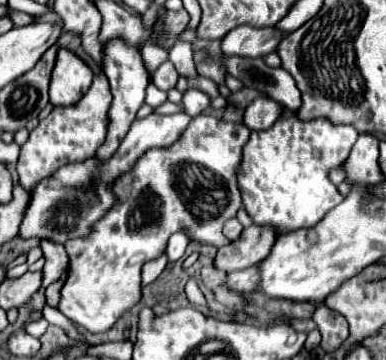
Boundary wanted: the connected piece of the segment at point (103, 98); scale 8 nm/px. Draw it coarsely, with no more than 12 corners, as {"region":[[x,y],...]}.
{"region":[[104,74],[56,106],[18,160],[26,190],[96,154],[112,94]]}

